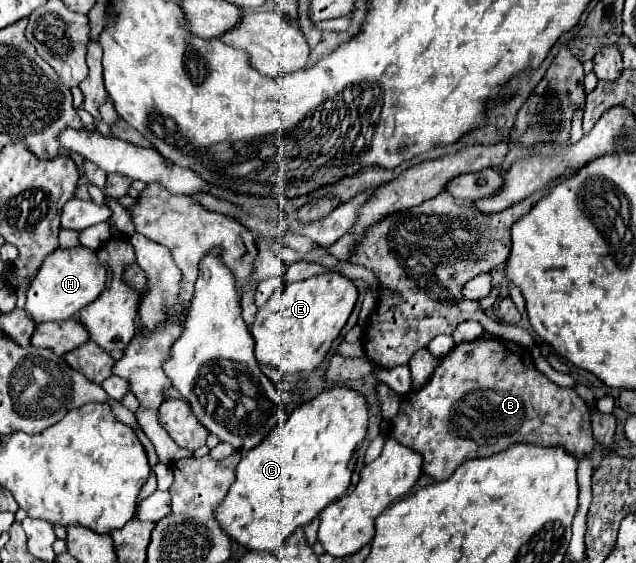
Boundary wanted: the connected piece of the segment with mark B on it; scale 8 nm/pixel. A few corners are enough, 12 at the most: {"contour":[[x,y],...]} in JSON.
{"contour":[[506,339],[454,345],[390,433],[446,481],[516,443],[596,447]]}

